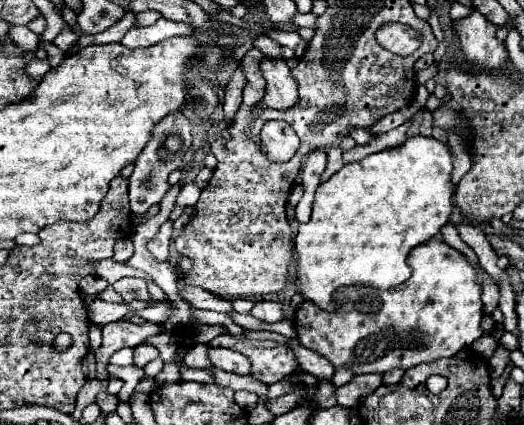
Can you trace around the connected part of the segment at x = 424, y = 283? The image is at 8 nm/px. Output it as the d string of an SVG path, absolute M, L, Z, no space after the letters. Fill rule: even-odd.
M430 239L414 247L408 255L412 275L408 281L392 289L376 287L342 287L334 293L336 309L324 311L312 301L304 301L294 313L294 327L304 347L316 351L334 369L350 369L352 373L386 373L392 369L410 369L420 363L454 357L458 351L470 347L480 335L482 301L480 285L474 281L474 269L466 257L440 239Z

